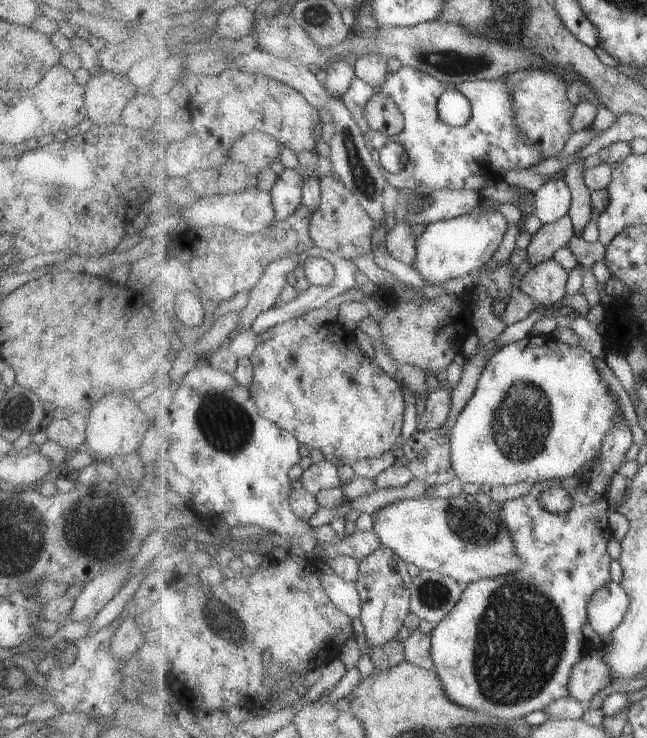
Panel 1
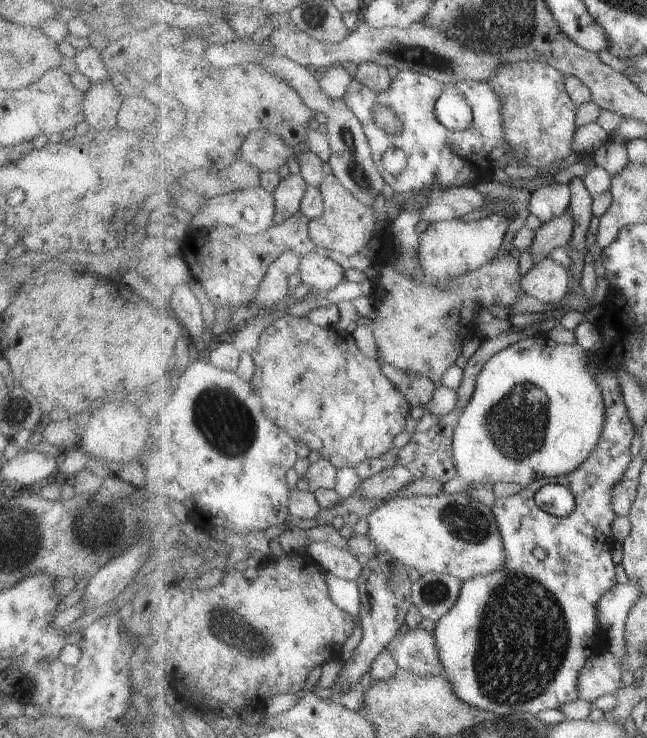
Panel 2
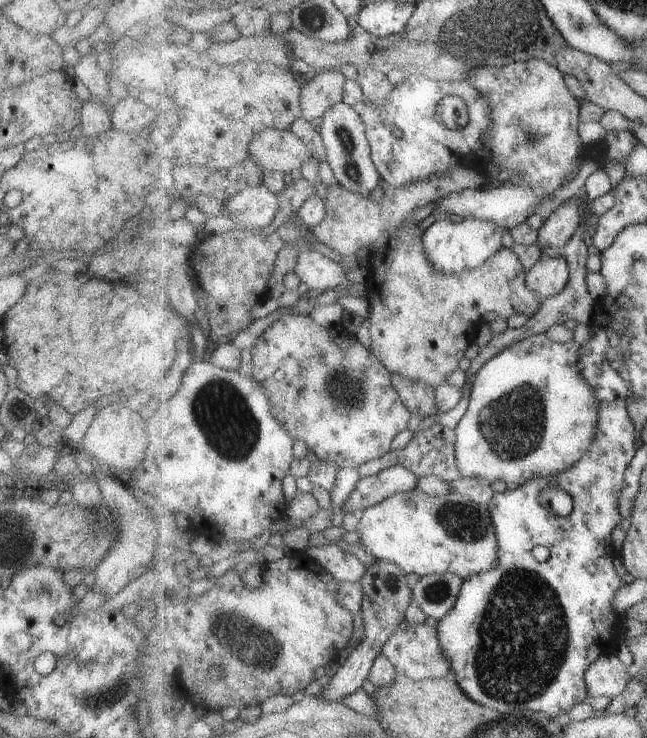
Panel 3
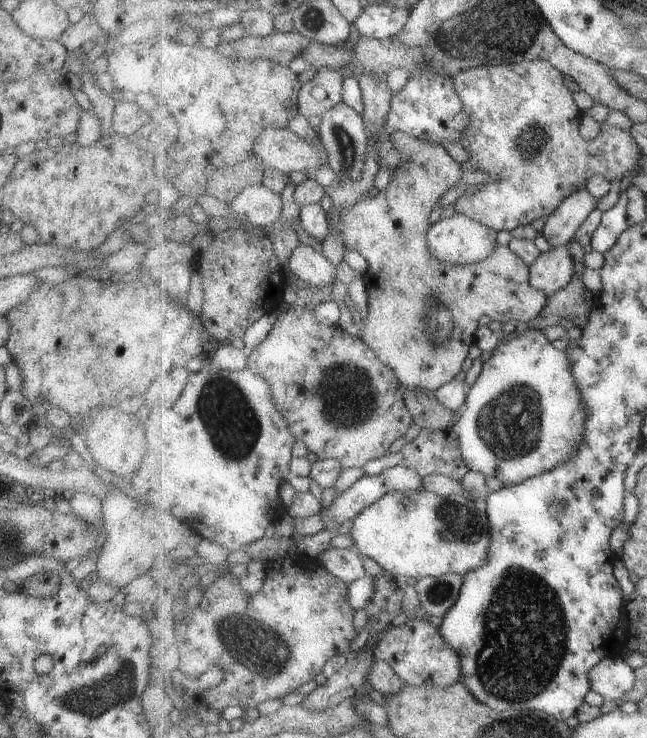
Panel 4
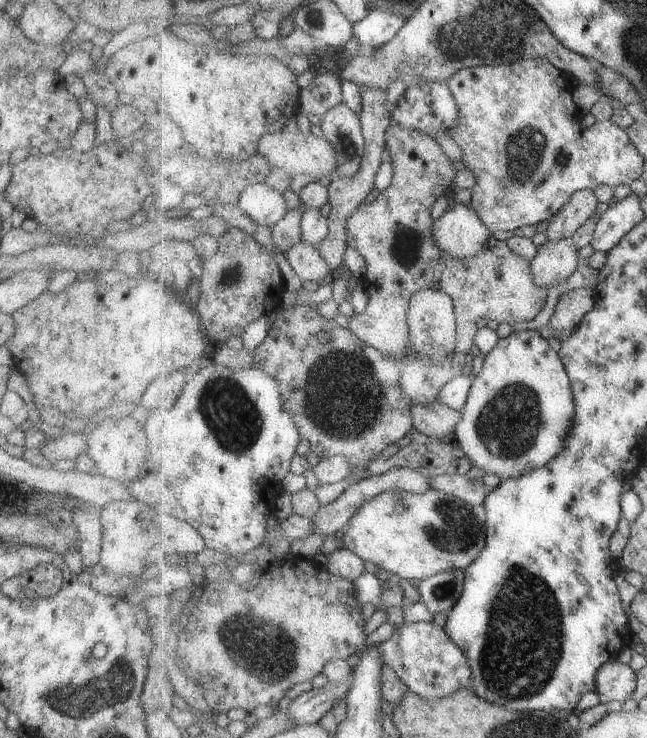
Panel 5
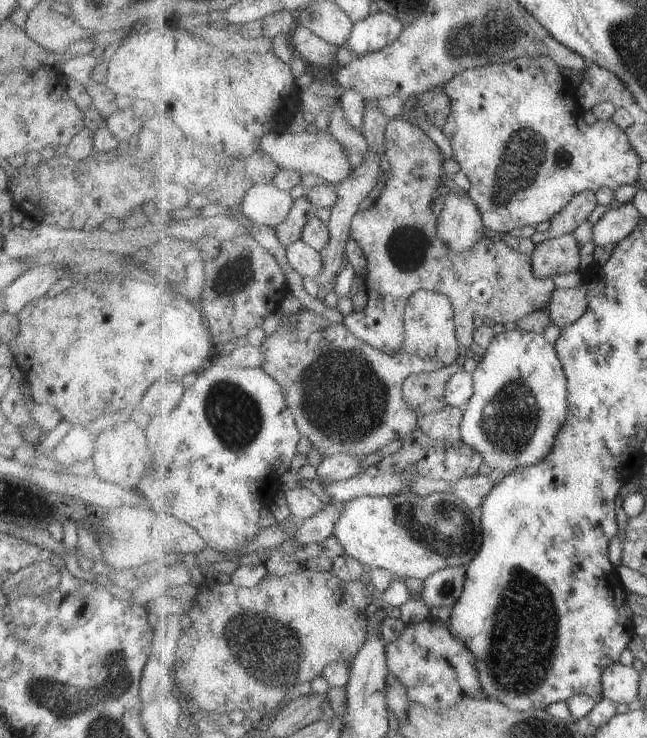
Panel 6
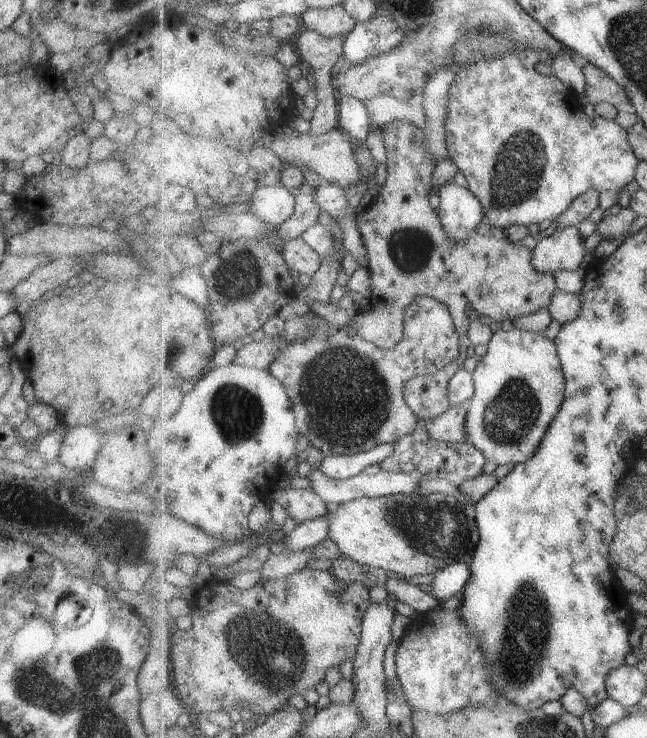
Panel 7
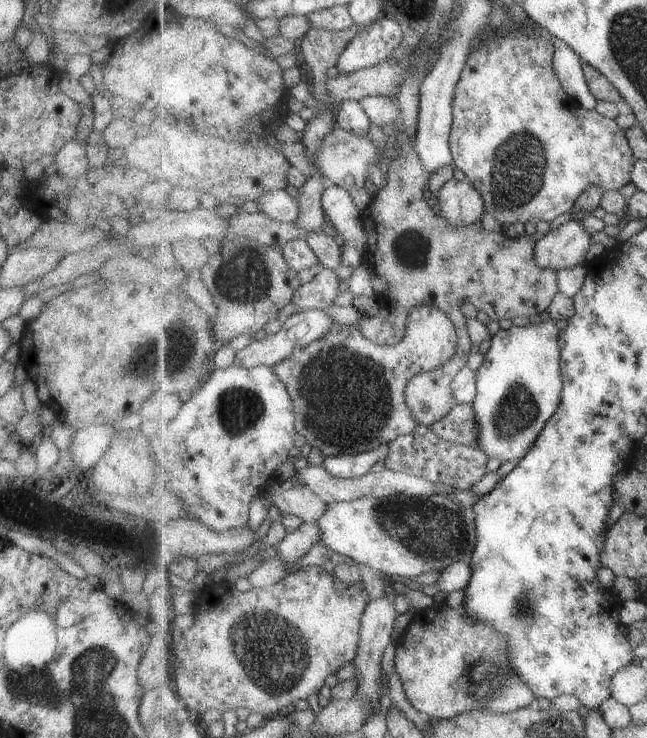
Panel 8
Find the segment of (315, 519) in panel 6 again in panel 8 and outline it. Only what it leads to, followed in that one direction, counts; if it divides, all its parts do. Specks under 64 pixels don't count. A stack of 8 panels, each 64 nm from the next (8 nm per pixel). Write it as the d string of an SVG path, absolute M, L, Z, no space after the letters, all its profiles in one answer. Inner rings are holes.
M313 521L312 523L303 522L296 530L287 534L277 544L277 556L284 561L296 563L319 540L322 540L319 523L317 521Z

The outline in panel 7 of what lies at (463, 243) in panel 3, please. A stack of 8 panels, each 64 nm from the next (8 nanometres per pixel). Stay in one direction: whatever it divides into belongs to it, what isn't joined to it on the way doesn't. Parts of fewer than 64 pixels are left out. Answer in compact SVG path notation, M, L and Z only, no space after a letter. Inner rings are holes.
M452 180L438 191L436 207L445 232L459 242L467 240L479 224L486 222L481 200L468 187L459 186Z

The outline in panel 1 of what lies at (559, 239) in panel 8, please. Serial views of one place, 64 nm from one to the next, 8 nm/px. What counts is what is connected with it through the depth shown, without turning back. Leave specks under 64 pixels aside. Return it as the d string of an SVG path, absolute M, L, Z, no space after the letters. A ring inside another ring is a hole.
M555 260L533 267L520 281L520 290L543 308L550 308L565 296L568 270Z

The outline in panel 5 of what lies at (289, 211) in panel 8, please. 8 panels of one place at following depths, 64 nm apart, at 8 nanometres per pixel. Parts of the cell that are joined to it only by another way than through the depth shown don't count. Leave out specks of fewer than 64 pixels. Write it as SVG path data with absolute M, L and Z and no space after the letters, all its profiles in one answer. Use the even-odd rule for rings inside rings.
M266 183L251 185L238 201L238 211L257 225L273 228L287 216L287 200L283 192Z

